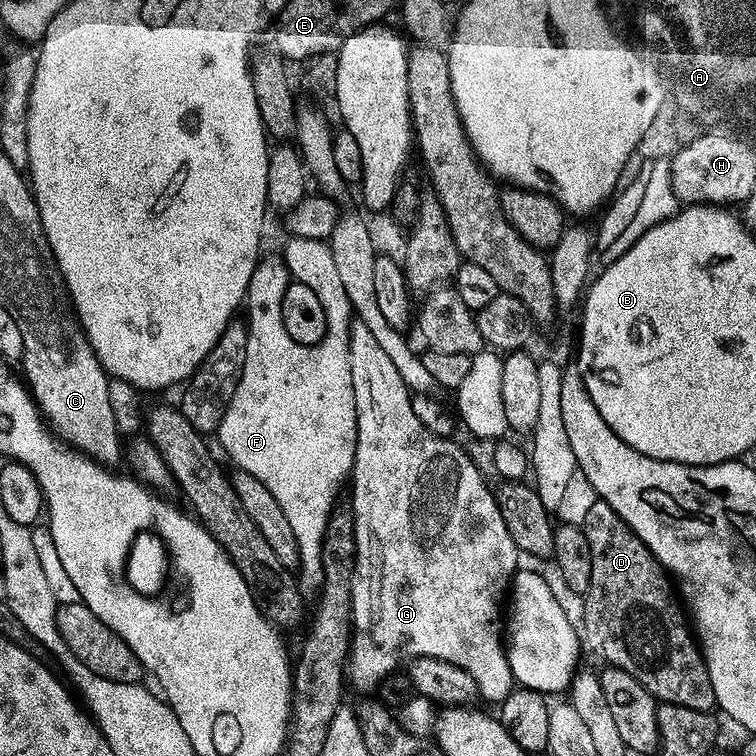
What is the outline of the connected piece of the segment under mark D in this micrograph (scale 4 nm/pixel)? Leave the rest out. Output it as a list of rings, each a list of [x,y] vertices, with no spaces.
[[[598,498],[594,506],[590,506],[590,514],[586,514],[582,527],[589,540],[590,558],[593,560],[593,572],[590,574],[590,584],[586,593],[587,647],[589,644],[594,651],[601,652],[608,659],[609,665],[626,670],[637,679],[651,684],[650,691],[657,701],[678,703],[700,713],[711,713],[717,707],[714,686],[710,686],[708,668],[694,639],[693,629],[686,619],[685,609],[678,603],[669,573],[664,571],[663,565],[656,560],[652,551],[605,500]]]

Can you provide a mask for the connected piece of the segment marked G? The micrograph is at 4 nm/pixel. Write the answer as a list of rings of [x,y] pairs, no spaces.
[[[358,318],[351,321],[348,330],[348,357],[350,358],[350,382],[354,386],[354,402],[356,403],[356,461],[354,461],[354,463],[352,464],[352,471],[350,473],[350,488],[352,484],[352,509],[350,509],[350,515],[355,521],[356,550],[354,557],[354,565],[356,564],[356,569],[353,570],[352,576],[350,575],[351,627],[354,629],[354,631],[351,633],[351,651],[348,653],[346,665],[347,679],[349,681],[352,679],[353,686],[356,687],[358,691],[360,691],[360,694],[368,694],[379,687],[381,680],[386,679],[389,674],[394,671],[397,671],[397,669],[401,667],[400,659],[402,659],[403,656],[406,656],[405,658],[433,656],[434,658],[438,659],[455,661],[458,666],[464,667],[465,670],[469,672],[470,677],[474,678],[474,682],[477,683],[477,686],[479,688],[479,695],[481,697],[484,698],[485,696],[486,699],[493,700],[493,702],[505,700],[505,698],[512,693],[514,687],[514,679],[511,672],[510,662],[508,661],[506,644],[505,641],[502,639],[502,628],[500,632],[500,603],[502,603],[503,600],[505,603],[506,593],[509,591],[510,585],[513,581],[513,576],[518,571],[518,564],[516,564],[516,556],[518,557],[516,540],[514,538],[510,538],[510,530],[506,530],[506,522],[502,518],[499,506],[496,504],[496,498],[493,489],[491,487],[488,489],[488,484],[486,481],[484,481],[483,474],[480,473],[478,469],[476,469],[475,462],[472,461],[471,458],[468,457],[467,454],[464,453],[463,450],[460,449],[454,441],[447,440],[446,437],[440,436],[444,434],[441,434],[439,431],[426,427],[426,425],[422,422],[422,418],[420,418],[418,414],[414,412],[414,406],[412,405],[412,397],[414,393],[412,389],[406,386],[406,382],[402,380],[402,374],[398,372],[398,366],[396,365],[396,360],[394,359],[394,356],[391,356],[391,354],[388,353],[387,350],[383,347],[385,347],[385,345],[381,342],[381,340],[379,340],[378,338],[374,338],[374,334],[370,330],[370,326],[366,326]]]

